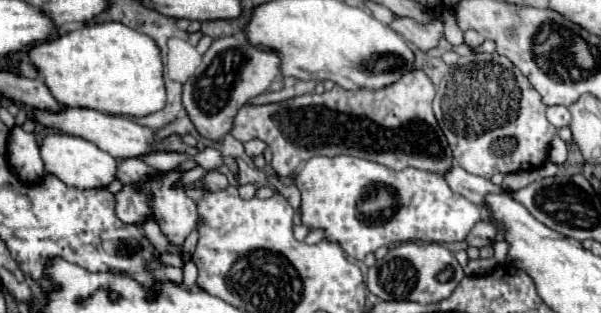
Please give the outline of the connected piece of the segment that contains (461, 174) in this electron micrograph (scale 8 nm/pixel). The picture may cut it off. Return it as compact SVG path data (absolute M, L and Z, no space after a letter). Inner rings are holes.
M453 165L451 169L447 169L443 173L443 179L451 187L451 191L463 195L471 203L477 203L479 207L485 207L485 195L487 193L499 193L499 191L503 191L499 185L491 183L489 179L471 175L463 167L459 167L459 165Z

